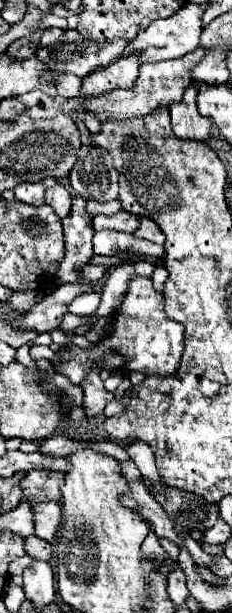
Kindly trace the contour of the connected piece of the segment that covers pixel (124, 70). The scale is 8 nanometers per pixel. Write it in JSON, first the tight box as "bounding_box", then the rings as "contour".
{"bounding_box":[79,55,139,99],"contour":[[[137,55],[121,57],[115,63],[101,67],[89,73],[83,79],[79,99],[93,99],[111,93],[113,89],[131,89],[139,75],[139,59]]]}

